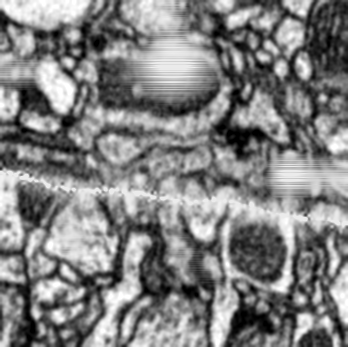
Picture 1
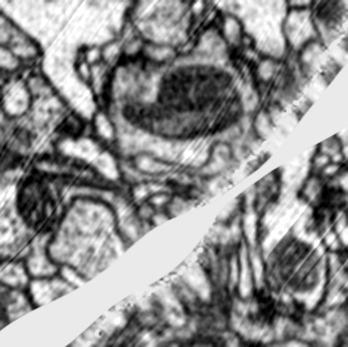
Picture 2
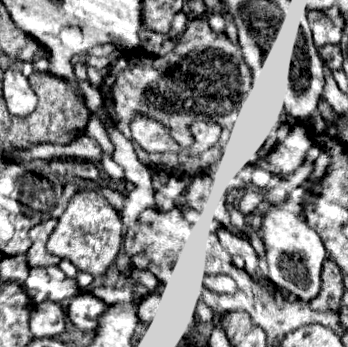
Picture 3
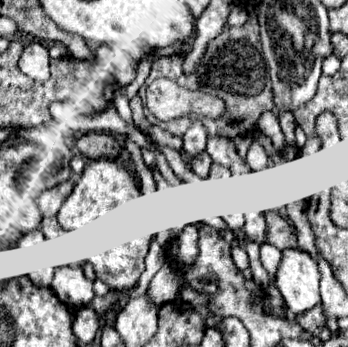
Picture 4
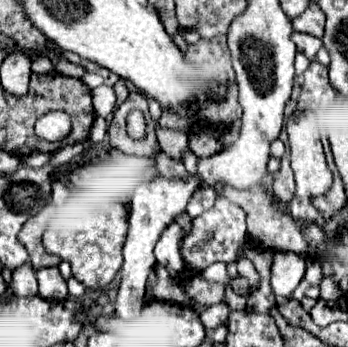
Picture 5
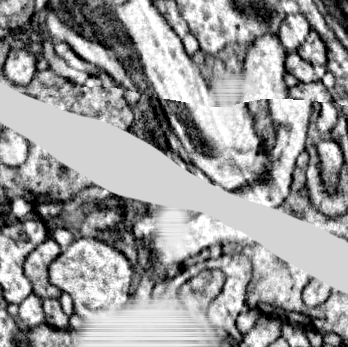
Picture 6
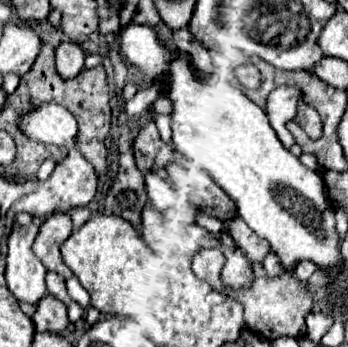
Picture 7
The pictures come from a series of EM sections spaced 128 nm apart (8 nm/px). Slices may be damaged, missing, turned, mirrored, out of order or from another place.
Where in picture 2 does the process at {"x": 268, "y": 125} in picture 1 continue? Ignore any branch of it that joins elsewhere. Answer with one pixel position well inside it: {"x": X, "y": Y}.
{"x": 330, "y": 147}

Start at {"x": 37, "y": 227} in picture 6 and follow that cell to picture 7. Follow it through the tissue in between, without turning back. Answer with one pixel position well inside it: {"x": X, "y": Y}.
{"x": 25, "y": 274}

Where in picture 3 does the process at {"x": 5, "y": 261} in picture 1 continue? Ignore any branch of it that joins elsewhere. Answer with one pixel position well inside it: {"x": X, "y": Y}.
{"x": 14, "y": 270}

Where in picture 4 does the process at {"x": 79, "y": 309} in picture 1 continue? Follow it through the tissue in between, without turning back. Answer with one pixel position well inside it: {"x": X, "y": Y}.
{"x": 112, "y": 346}

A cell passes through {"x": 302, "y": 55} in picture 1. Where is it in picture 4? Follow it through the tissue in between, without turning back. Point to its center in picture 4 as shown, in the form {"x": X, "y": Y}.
{"x": 342, "y": 43}

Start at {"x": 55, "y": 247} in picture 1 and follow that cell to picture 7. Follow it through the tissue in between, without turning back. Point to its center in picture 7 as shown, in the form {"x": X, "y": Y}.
{"x": 109, "y": 257}

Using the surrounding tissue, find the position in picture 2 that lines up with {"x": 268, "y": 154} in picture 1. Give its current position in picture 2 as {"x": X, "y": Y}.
{"x": 307, "y": 157}

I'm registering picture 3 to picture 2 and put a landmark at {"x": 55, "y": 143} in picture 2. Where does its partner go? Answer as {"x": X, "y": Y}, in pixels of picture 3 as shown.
{"x": 55, "y": 140}

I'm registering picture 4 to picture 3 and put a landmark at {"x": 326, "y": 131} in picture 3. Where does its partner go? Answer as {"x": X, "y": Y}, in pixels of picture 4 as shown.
{"x": 313, "y": 110}

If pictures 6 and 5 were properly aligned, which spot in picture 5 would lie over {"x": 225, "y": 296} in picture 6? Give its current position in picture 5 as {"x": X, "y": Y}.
{"x": 226, "y": 243}

